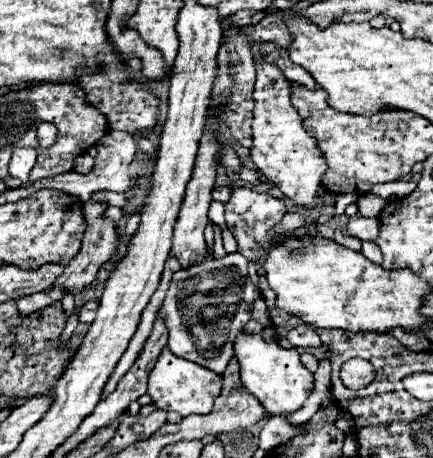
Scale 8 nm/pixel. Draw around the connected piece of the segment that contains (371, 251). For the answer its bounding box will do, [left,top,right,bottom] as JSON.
[361,241,383,265]

